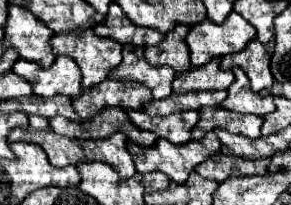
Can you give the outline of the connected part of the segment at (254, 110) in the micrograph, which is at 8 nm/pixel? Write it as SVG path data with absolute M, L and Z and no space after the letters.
M233 69L233 73L235 73L235 83L227 89L229 95L221 103L223 109L231 109L237 113L251 113L251 115L259 115L259 117L265 117L267 113L271 113L275 109L271 95L261 97L259 93L251 91L243 69Z

